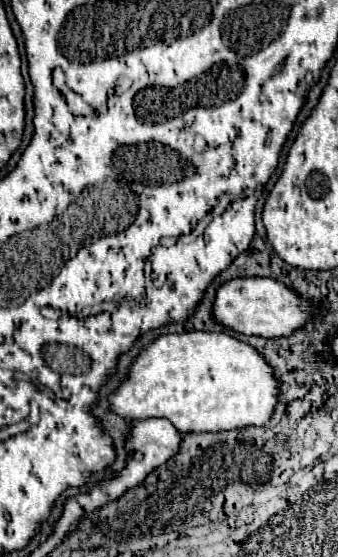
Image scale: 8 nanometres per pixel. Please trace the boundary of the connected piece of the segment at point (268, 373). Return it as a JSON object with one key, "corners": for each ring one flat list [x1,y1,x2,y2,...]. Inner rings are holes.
{"corners":[[225,332,159,336,137,356,129,380,109,396,113,412,127,420,167,418,179,432,219,432,265,426,281,394,281,380,261,352]]}

